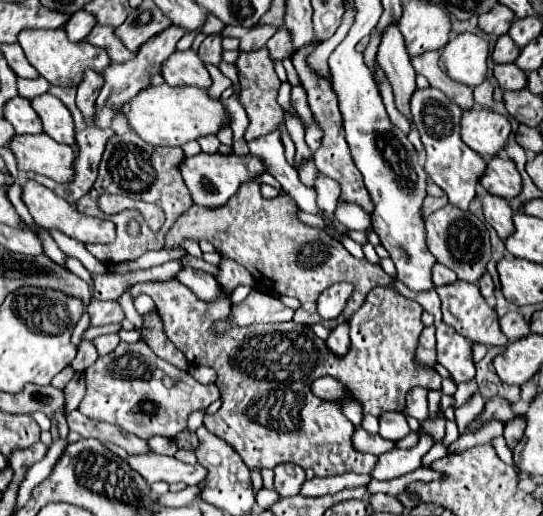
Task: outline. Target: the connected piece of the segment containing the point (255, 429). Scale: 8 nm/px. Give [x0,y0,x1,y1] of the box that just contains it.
[130,279,440,477]

